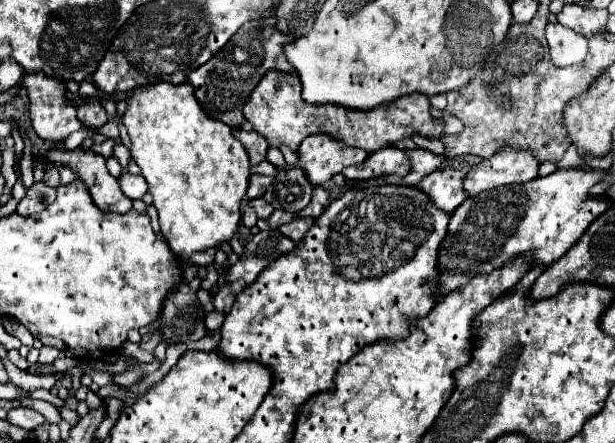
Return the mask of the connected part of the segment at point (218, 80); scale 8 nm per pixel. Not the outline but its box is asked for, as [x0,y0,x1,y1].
[188,19,296,129]

